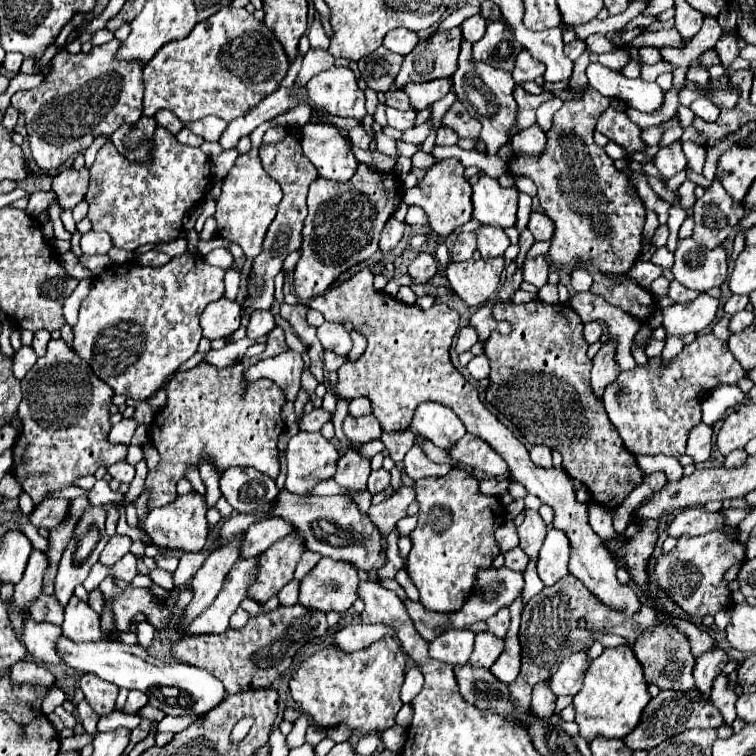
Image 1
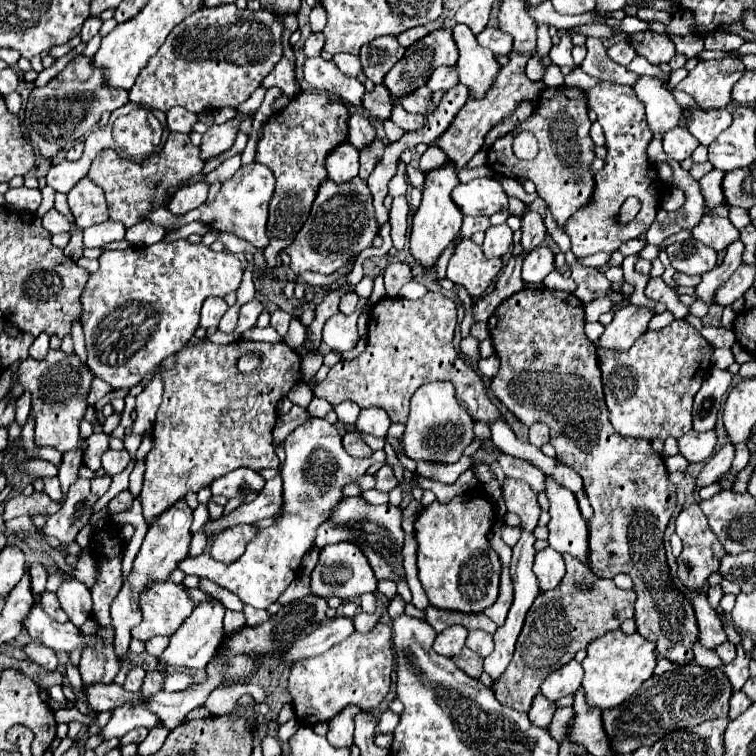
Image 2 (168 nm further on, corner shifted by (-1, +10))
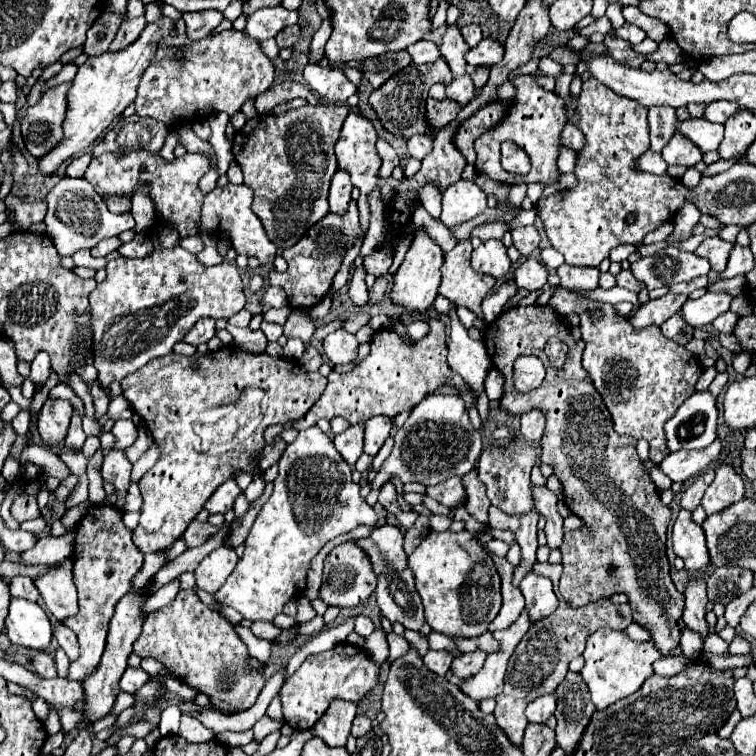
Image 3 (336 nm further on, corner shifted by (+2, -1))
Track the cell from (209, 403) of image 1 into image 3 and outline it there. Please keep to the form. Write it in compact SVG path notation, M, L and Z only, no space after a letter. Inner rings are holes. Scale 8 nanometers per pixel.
M233 345L221 347L217 351L207 351L205 355L177 355L169 353L165 357L153 359L147 363L147 367L141 367L139 371L127 375L121 381L123 395L131 403L133 411L143 417L147 429L155 437L155 443L159 447L159 459L157 463L143 475L139 481L139 489L143 495L143 509L141 509L141 519L137 529L133 531L133 543L139 547L141 553L155 553L169 549L175 539L183 535L187 525L195 519L195 515L203 509L207 499L213 495L213 491L223 485L229 479L235 479L237 471L243 473L257 473L259 465L257 459L265 447L265 429L275 423L287 423L291 419L301 419L321 397L325 391L327 379L319 373L305 373L301 365L293 359L287 357L271 357L267 353L247 353L241 351ZM221 417L237 417L237 423L227 423L225 431L219 431L219 419ZM195 423L203 427L215 427L217 425L217 435L213 435L205 443L205 435L201 437L195 431Z

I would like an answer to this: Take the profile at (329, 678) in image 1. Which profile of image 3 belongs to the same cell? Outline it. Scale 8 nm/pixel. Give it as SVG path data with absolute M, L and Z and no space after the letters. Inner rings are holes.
M339 643L337 647L309 655L303 665L297 669L293 677L285 681L281 687L281 703L283 703L283 717L293 729L309 729L319 721L319 715L327 711L331 699L345 699L351 703L359 703L371 689L379 683L379 665L365 653L361 647L351 643Z

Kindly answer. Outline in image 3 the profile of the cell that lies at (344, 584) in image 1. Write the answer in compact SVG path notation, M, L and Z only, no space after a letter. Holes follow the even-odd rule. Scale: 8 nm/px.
M347 541L347 543L335 547L325 559L323 585L319 591L319 599L323 599L327 605L335 605L335 607L355 607L369 599L369 595L375 591L375 585L377 585L377 579L371 569L369 557L353 541Z

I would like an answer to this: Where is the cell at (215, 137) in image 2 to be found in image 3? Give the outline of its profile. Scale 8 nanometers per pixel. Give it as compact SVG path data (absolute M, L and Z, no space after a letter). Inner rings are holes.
M129 151L123 155L103 153L95 157L85 171L85 179L95 187L99 195L127 195L131 197L137 183L147 181L151 183L151 199L157 203L157 219L161 223L173 223L181 237L195 235L199 225L199 211L203 205L203 193L199 191L199 179L211 169L209 155L203 153L187 153L177 157L175 161L167 163L161 155L153 155L149 151Z

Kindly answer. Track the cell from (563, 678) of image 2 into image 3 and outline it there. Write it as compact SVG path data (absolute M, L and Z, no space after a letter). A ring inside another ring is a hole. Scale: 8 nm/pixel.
M555 691L531 701L525 715L531 723L545 723L553 715L553 711L555 711Z

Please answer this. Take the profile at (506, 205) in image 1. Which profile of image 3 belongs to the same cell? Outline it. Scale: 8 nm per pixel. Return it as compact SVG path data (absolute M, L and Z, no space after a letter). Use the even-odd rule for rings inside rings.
M457 181L443 193L441 221L453 229L487 209L487 195L473 181Z

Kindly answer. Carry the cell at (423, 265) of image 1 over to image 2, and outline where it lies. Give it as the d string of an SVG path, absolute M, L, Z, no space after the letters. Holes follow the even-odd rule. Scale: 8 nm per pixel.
M392 262L384 270L384 284L386 284L386 294L396 296L398 290L410 282L410 268L402 262Z

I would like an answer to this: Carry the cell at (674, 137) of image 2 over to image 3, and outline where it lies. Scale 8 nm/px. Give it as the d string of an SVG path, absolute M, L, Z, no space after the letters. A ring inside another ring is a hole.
M679 133L671 137L661 155L667 165L683 165L683 167L693 167L703 157L703 153L689 139L683 139L683 135Z

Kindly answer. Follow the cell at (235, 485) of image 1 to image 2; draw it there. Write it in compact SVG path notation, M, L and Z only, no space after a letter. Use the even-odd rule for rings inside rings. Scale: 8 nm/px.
M238 468L238 472L230 472L230 476L222 476L222 480L216 480L210 490L214 496L246 496L250 492L260 492L264 488L262 476L258 476L250 468Z

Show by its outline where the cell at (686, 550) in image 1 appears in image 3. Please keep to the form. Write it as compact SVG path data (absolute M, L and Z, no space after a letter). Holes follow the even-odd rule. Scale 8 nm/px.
M681 509L673 525L673 551L685 561L685 569L697 577L699 571L705 571L711 565L705 535L701 525L691 517L691 511Z

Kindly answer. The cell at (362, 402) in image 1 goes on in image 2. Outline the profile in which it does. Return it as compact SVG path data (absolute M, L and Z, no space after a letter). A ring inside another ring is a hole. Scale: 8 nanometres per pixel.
M342 402L342 404L334 406L334 412L338 414L338 422L352 424L352 422L356 422L356 418L360 414L360 408L354 402Z

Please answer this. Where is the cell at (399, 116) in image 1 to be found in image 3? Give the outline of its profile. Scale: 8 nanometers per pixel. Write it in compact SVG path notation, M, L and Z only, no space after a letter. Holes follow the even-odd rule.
M413 135L411 139L407 139L407 149L409 149L411 157L423 159L431 151L431 143L433 143L433 139L429 135Z

